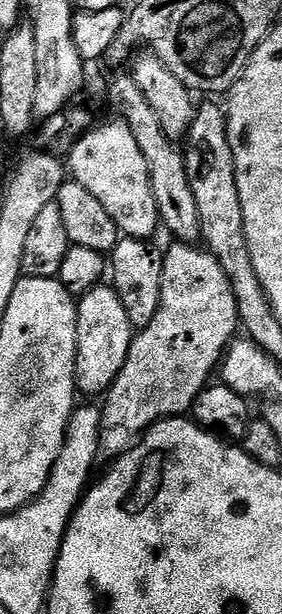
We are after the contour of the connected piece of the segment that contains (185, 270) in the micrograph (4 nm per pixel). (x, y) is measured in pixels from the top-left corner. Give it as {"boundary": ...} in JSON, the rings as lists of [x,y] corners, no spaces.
{"boundary":[[[174,242],[172,246],[170,251],[164,252],[163,289],[159,309],[151,325],[140,328],[134,334],[127,361],[123,369],[119,369],[119,377],[115,377],[115,381],[103,396],[100,454],[102,460],[112,461],[124,455],[149,428],[163,422],[164,419],[176,419],[192,412],[194,401],[210,386],[212,379],[209,378],[212,375],[214,378],[229,344],[239,331],[235,289],[231,289],[231,281],[227,281],[223,265],[219,265],[212,253],[200,246],[179,242]]]}

